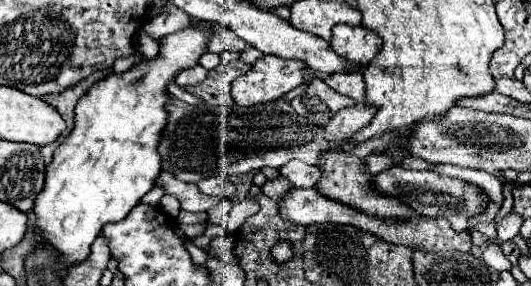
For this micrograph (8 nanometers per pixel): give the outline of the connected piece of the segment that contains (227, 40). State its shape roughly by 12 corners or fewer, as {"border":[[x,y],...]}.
{"border":[[211,25],[207,51],[221,55],[223,51],[241,53],[249,47],[231,29],[219,29]]}

